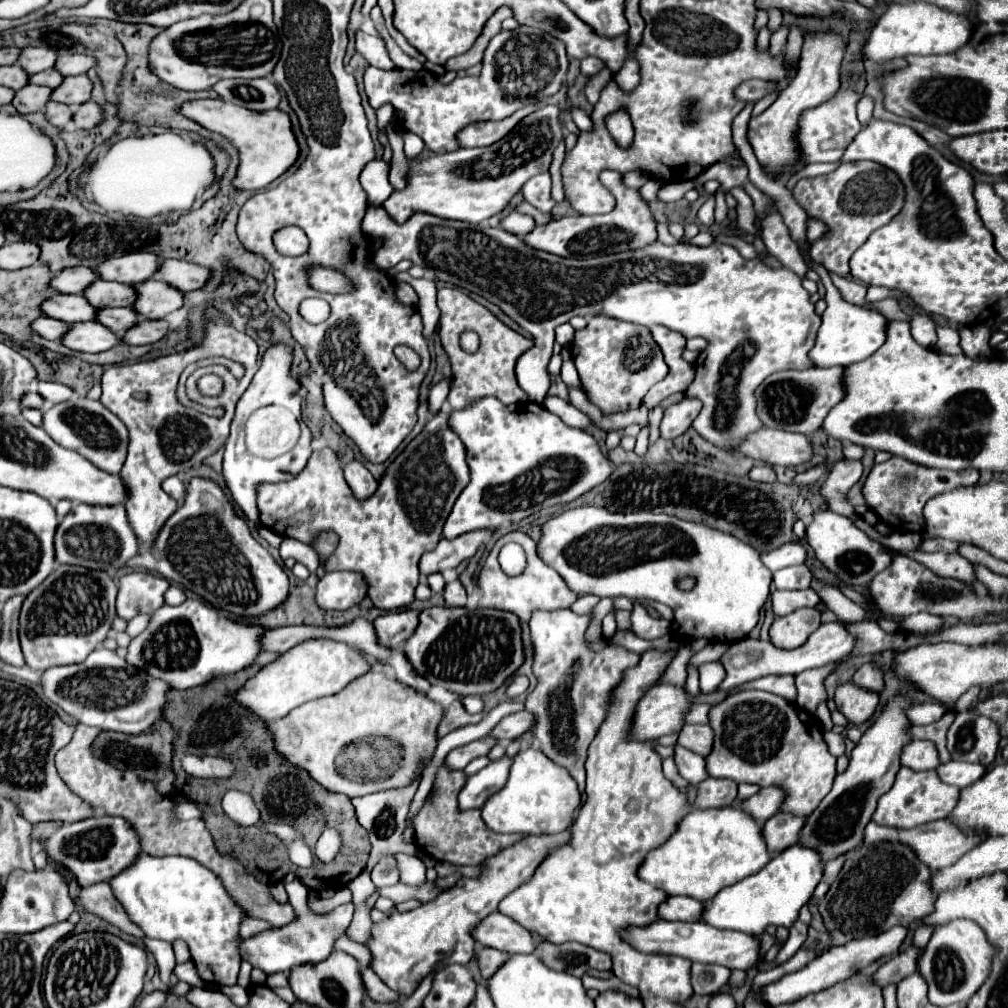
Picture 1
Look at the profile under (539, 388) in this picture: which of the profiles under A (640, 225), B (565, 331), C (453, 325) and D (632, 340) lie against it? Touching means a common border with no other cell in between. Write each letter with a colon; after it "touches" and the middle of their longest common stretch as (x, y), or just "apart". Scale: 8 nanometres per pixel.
A: touches (583, 258)
B: touches (556, 328)
C: touches (515, 373)
D: touches (619, 320)

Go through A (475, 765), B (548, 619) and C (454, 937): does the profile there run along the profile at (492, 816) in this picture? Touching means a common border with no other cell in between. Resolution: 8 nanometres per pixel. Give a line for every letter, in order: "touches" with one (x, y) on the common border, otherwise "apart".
A: apart
B: touches (563, 768)
C: touches (546, 834)

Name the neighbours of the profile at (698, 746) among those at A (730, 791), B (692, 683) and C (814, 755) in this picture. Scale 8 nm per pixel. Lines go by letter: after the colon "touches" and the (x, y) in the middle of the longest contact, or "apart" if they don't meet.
A: apart
B: apart
C: touches (713, 739)

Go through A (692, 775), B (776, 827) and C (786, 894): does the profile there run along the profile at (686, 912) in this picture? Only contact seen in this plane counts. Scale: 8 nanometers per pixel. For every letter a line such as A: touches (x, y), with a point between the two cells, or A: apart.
A: apart
B: apart
C: touches (703, 911)

